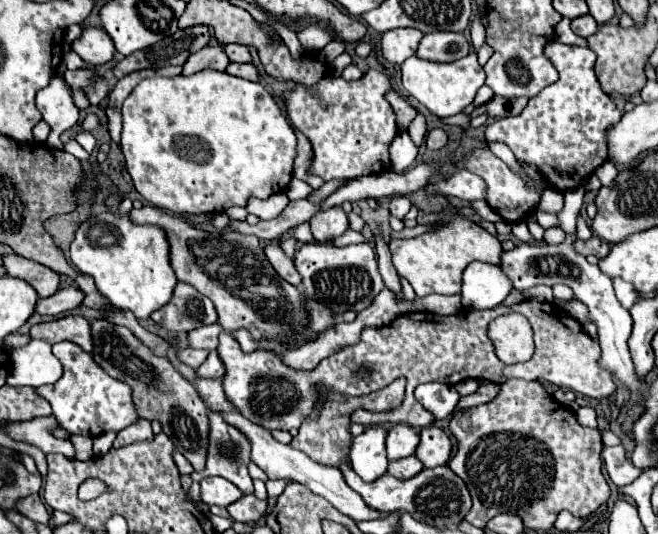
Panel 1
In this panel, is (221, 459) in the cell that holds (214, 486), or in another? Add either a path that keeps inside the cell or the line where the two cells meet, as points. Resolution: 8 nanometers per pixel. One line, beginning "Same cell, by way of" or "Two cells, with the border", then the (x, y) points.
Two cells, with the border (201, 481), (207, 477), (219, 476), (236, 485), (244, 494)

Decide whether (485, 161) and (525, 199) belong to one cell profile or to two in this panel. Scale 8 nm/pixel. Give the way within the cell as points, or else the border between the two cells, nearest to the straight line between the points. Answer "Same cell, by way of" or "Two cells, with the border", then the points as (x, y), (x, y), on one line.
Same cell, by way of (503, 189)

